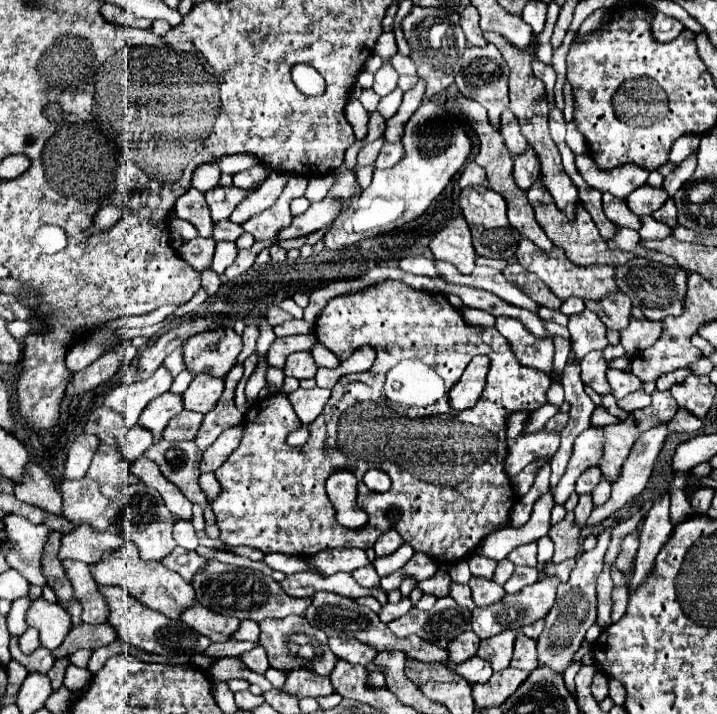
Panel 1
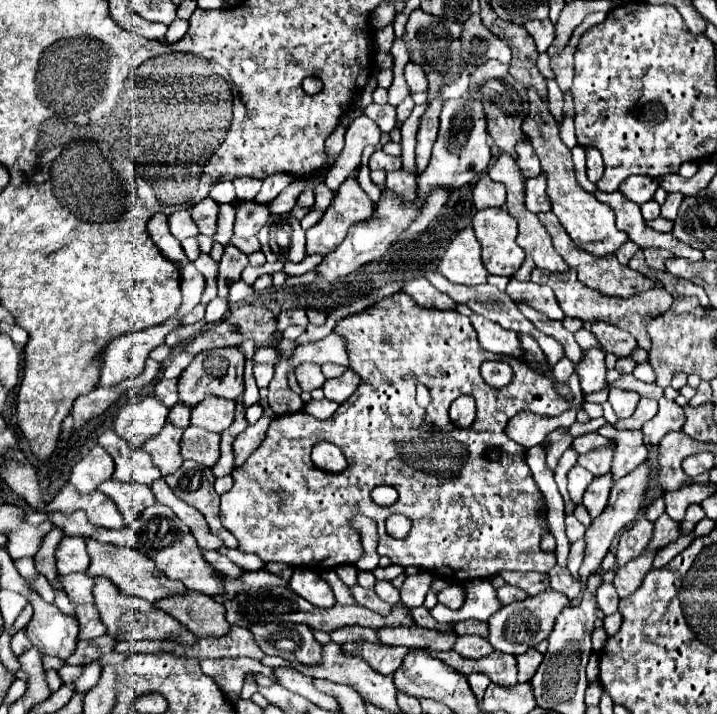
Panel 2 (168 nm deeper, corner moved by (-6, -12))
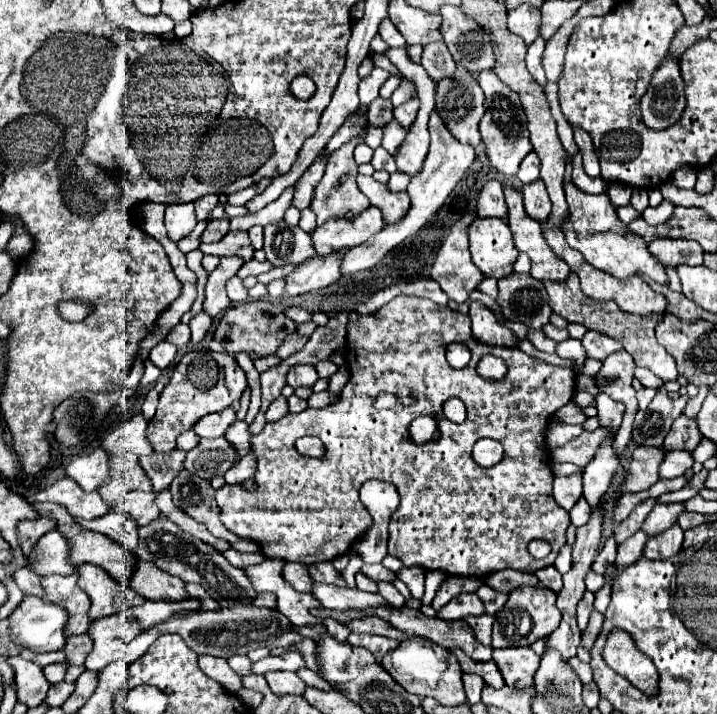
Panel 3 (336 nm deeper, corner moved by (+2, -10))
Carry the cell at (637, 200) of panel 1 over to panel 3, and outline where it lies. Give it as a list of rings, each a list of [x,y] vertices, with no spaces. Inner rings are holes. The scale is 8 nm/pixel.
[[[634,188],[632,190],[632,198],[630,198],[630,206],[636,208],[638,212],[644,212],[648,208],[648,190]]]

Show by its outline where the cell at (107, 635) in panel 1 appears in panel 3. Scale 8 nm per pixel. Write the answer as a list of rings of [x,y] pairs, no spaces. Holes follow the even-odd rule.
[[[80,634],[80,636],[68,636],[66,638],[66,646],[64,646],[64,652],[66,652],[66,658],[68,658],[68,664],[84,664],[86,656],[90,654],[92,650],[92,638],[88,634]]]

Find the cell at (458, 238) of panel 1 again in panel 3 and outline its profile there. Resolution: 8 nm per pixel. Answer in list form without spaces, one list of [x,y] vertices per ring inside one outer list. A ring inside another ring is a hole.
[[[475,210],[466,212],[452,228],[450,234],[446,236],[444,244],[438,250],[436,262],[430,270],[432,280],[436,280],[440,284],[440,288],[448,294],[450,300],[454,300],[456,304],[464,304],[470,298],[470,292],[484,280],[484,274],[474,266],[472,258],[470,258],[470,250],[468,250],[468,227],[476,218],[477,213]]]

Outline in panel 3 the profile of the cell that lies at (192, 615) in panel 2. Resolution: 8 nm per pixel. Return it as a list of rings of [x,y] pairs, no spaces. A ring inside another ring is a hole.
[[[136,560],[130,586],[146,600],[184,600],[188,598],[184,582],[172,574],[162,572],[150,562]]]

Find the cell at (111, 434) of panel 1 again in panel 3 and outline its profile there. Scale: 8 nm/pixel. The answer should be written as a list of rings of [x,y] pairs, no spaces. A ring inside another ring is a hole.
[[[134,454],[112,458],[112,480],[98,490],[100,496],[110,506],[110,510],[114,510],[114,506],[122,502],[122,498],[126,498],[130,490],[144,490],[144,492],[152,490],[146,472],[142,470]]]

